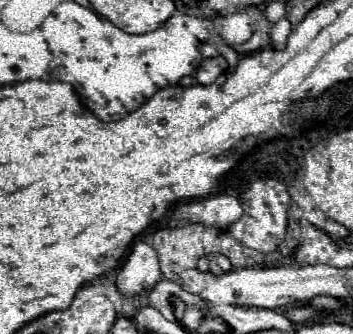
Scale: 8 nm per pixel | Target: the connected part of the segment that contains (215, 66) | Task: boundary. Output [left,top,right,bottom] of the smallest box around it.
[195,58,227,84]

